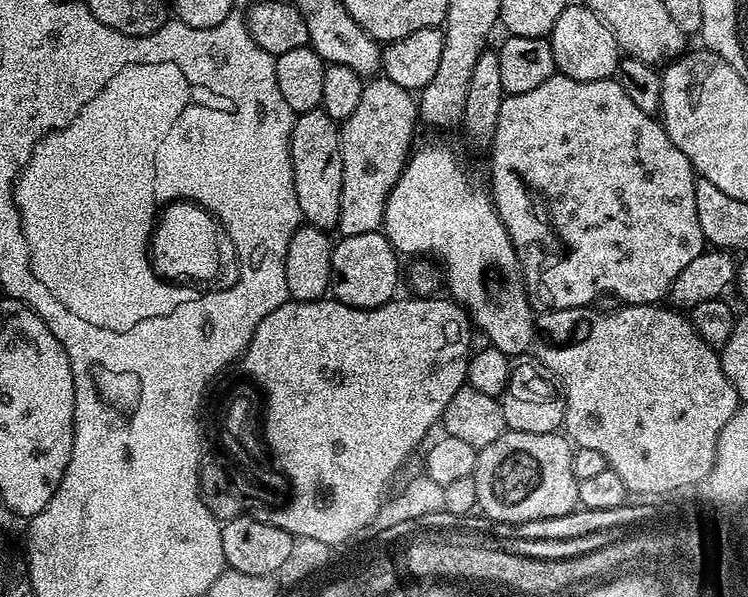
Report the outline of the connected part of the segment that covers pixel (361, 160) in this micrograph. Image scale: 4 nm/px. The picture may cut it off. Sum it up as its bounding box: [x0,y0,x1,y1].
[336,78,418,237]

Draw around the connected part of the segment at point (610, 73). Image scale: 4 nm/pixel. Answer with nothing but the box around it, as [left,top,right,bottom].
[550,3,622,80]

